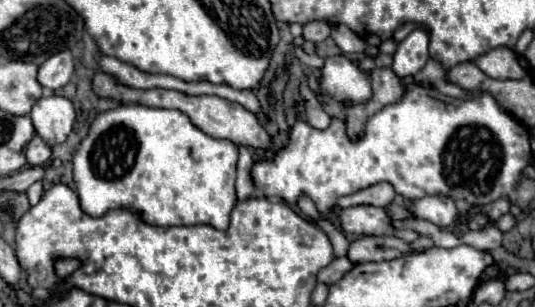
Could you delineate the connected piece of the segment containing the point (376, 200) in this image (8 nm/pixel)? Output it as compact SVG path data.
M379 182L379 184L373 184L369 188L359 190L355 194L341 196L335 202L335 206L337 208L349 208L349 206L355 206L355 204L371 204L371 206L385 208L387 204L393 202L395 196L397 196L397 192L395 192L395 188L389 182Z

